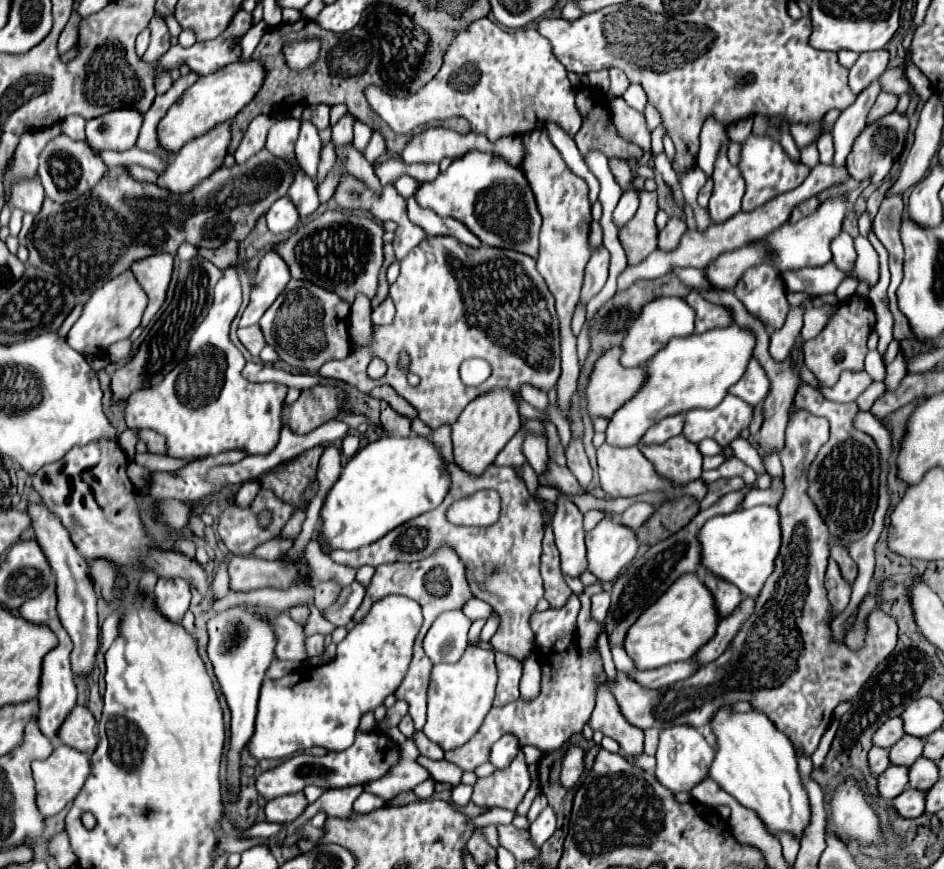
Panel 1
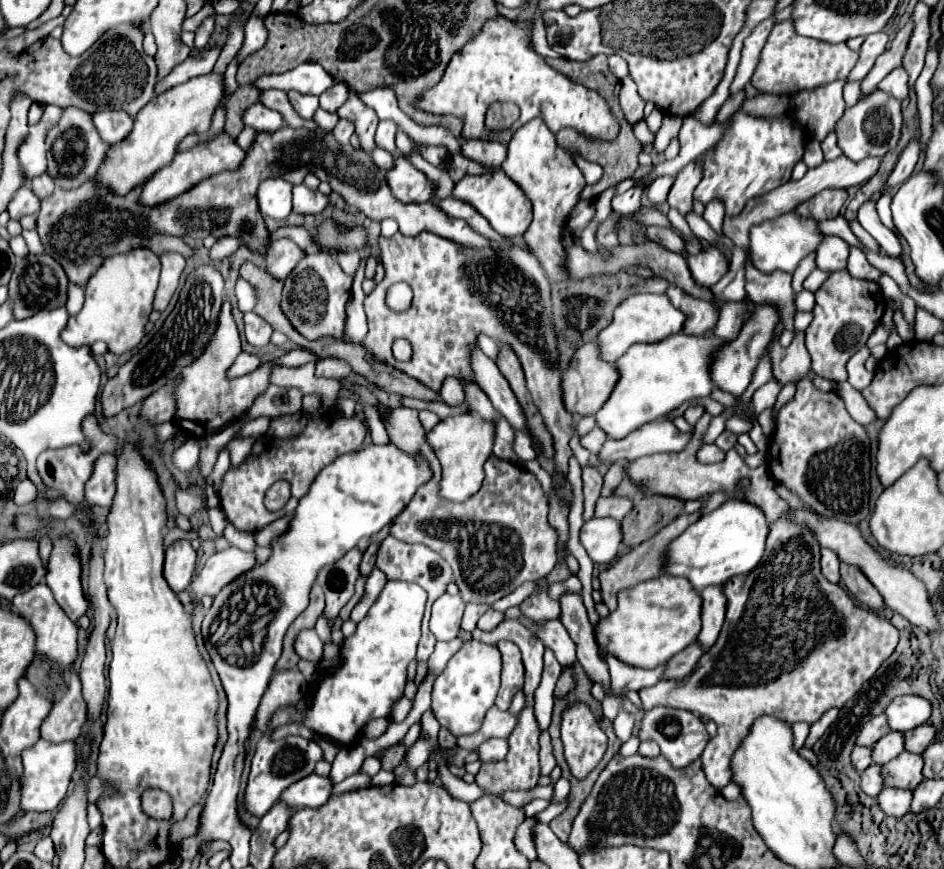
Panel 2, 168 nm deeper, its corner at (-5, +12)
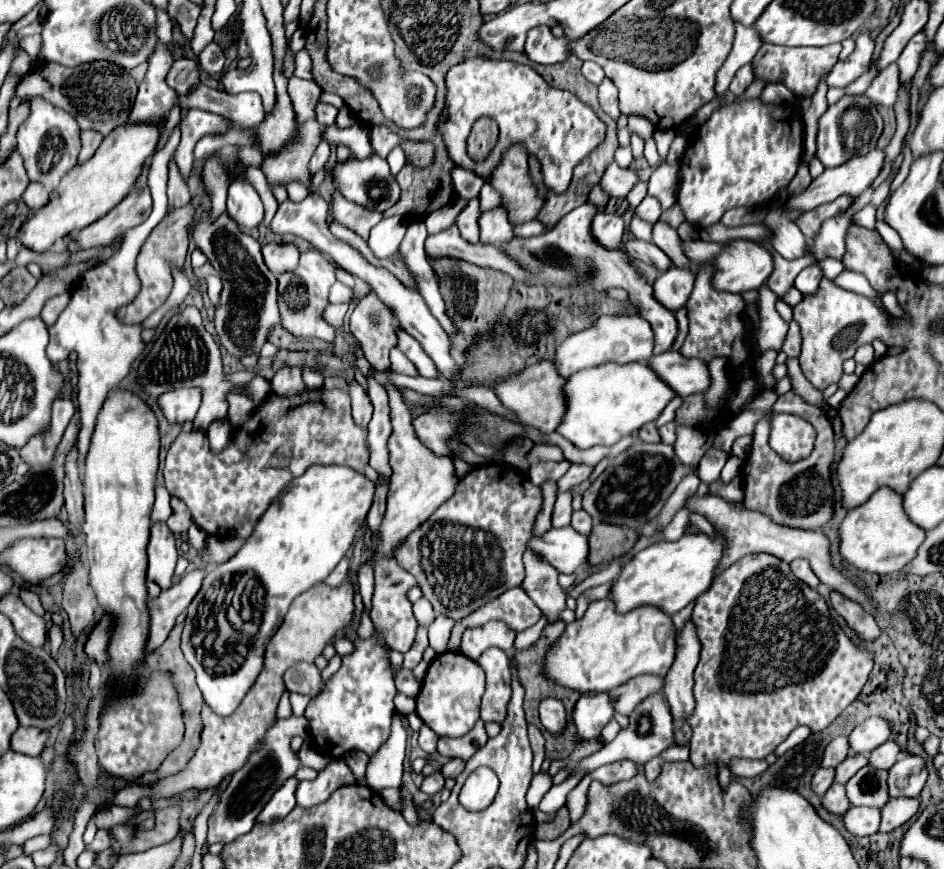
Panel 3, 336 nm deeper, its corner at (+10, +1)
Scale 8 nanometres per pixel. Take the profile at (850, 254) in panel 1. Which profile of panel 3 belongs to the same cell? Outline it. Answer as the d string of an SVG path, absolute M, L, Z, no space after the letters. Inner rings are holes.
M814 263L812 267L806 267L804 271L800 271L800 275L796 277L798 281L798 291L802 295L814 295L816 289L818 289L818 283L822 279L822 271L820 267Z

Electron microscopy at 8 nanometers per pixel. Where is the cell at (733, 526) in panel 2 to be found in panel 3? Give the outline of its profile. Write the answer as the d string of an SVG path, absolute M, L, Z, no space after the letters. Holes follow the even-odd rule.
M686 533L678 541L658 541L638 551L622 567L620 575L610 587L616 613L626 613L642 605L654 605L666 615L674 615L710 587L722 551L724 539L720 535L710 539L702 533Z

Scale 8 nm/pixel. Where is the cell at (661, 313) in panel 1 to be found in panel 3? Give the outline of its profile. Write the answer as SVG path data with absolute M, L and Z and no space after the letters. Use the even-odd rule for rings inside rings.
M604 315L592 327L568 335L554 351L552 363L556 365L560 377L568 379L574 371L596 367L602 363L632 363L646 361L652 355L654 331L648 321L640 315Z

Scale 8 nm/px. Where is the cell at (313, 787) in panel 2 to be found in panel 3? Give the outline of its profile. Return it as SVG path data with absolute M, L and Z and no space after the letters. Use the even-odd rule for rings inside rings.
M330 759L330 763L318 773L314 781L300 781L296 791L296 803L300 807L314 807L324 803L338 787L356 783L350 767L344 759Z

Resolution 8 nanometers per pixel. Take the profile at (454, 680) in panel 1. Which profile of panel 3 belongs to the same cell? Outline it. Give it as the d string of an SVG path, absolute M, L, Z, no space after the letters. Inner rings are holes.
M446 651L436 655L430 663L420 693L416 697L416 713L420 719L440 737L466 735L480 719L480 697L484 693L484 671L482 667L464 657L462 653Z

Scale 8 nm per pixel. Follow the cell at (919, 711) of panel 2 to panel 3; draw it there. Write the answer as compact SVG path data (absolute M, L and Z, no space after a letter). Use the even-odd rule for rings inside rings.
M870 717L868 721L860 723L848 735L850 751L868 755L870 751L874 751L876 747L886 743L888 737L890 737L890 723L886 719L882 719L882 717Z

